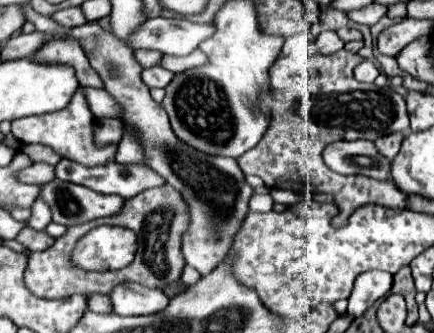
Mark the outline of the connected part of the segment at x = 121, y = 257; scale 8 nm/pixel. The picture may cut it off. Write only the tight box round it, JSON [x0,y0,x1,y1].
[73,227,137,271]

